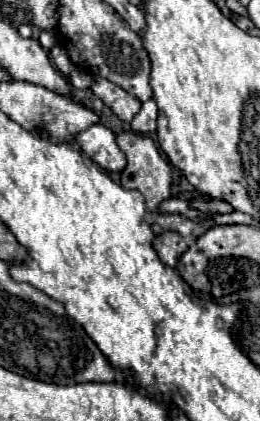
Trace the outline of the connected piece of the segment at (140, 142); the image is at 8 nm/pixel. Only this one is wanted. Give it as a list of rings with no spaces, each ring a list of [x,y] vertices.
[[[123,130],[117,134],[117,142],[119,142],[119,148],[127,156],[127,166],[121,172],[121,186],[139,190],[145,196],[147,210],[155,212],[159,202],[163,202],[171,196],[171,166],[169,166],[169,162],[161,156],[161,152],[157,150],[155,142],[149,136],[135,134],[133,130]]]

